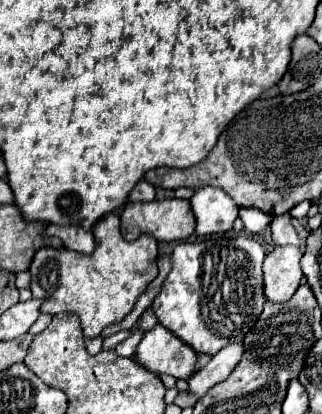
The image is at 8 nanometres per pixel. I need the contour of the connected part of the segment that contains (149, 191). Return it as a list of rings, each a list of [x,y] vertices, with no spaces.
[[[139,181],[129,195],[129,201],[153,201],[153,199],[155,199],[155,187],[147,181]]]

